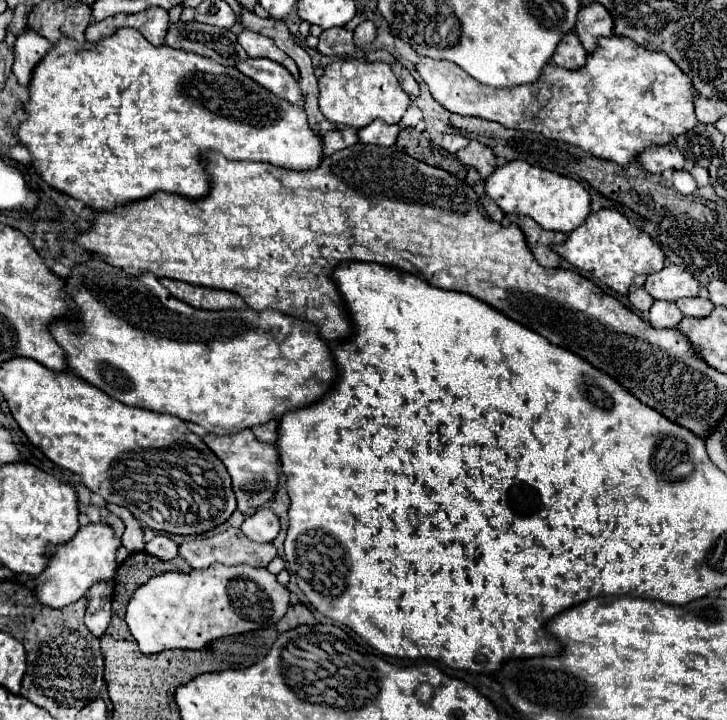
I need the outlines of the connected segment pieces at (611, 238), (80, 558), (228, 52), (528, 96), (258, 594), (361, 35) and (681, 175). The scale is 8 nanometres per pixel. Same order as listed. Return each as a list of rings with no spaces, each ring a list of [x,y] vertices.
[[[601,209],[591,213],[581,227],[569,233],[565,243],[553,245],[553,249],[573,267],[591,273],[619,295],[627,295],[631,285],[643,285],[645,277],[661,271],[665,261],[661,247],[617,209]]]
[[[89,523],[85,527],[79,529],[79,533],[65,545],[57,547],[57,553],[51,557],[49,567],[37,577],[37,597],[43,605],[49,607],[65,607],[69,603],[75,603],[79,597],[83,597],[87,593],[87,589],[99,581],[113,581],[115,579],[115,571],[117,571],[117,549],[121,547],[121,537],[115,535],[115,531],[107,525],[107,523]]]
[[[177,21],[169,27],[165,43],[173,49],[197,53],[213,59],[219,65],[233,67],[247,59],[247,53],[237,41],[237,35],[229,29],[219,29],[211,25],[203,25],[197,21]]]
[[[599,37],[597,49],[587,55],[587,63],[579,67],[579,71],[563,71],[561,67],[555,67],[555,63],[549,63],[535,83],[527,83],[523,87],[493,89],[471,79],[471,75],[467,75],[459,65],[431,57],[419,57],[415,69],[427,83],[433,99],[451,113],[481,117],[487,121],[501,123],[509,129],[535,131],[549,139],[577,145],[595,157],[609,159],[619,165],[633,161],[643,149],[651,145],[673,143],[675,135],[687,133],[697,125],[693,111],[691,79],[665,53],[639,47],[627,37]]]
[[[215,565],[209,569],[193,569],[189,573],[171,571],[171,573],[151,577],[145,585],[141,585],[133,593],[127,605],[127,623],[141,653],[155,655],[165,649],[201,649],[205,647],[205,643],[211,643],[219,637],[265,629],[269,625],[275,625],[285,615],[287,607],[289,607],[287,587],[283,587],[275,579],[275,575],[269,573],[267,569],[255,569],[249,565],[233,565],[233,567]]]
[[[363,21],[363,23],[357,25],[355,31],[353,31],[355,45],[357,45],[357,47],[365,47],[365,45],[369,45],[369,43],[375,39],[375,33],[377,33],[375,25],[373,25],[371,21]]]
[[[687,169],[673,171],[673,185],[683,195],[691,195],[697,189],[697,181],[693,179],[693,175]]]

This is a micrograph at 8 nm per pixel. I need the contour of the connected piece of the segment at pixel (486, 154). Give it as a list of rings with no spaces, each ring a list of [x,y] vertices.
[[[471,141],[465,149],[461,149],[461,151],[457,153],[457,157],[459,157],[459,161],[465,163],[467,167],[477,169],[483,179],[487,179],[487,177],[495,171],[495,167],[497,167],[493,151],[491,151],[489,147],[485,147],[483,143],[479,143],[479,141]]]

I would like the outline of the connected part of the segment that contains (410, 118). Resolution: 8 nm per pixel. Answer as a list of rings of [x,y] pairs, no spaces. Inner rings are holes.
[[[415,101],[409,105],[409,111],[403,115],[403,119],[399,121],[399,127],[401,129],[405,129],[405,127],[415,127],[417,123],[421,121],[421,111],[419,111],[419,107],[415,105]]]

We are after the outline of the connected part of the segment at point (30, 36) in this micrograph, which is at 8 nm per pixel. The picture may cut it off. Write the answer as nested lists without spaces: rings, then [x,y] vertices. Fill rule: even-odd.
[[[25,29],[23,35],[17,37],[15,43],[15,63],[13,63],[13,75],[17,77],[17,83],[21,87],[27,87],[33,75],[33,67],[49,53],[51,45],[47,39],[43,39],[39,33]]]

